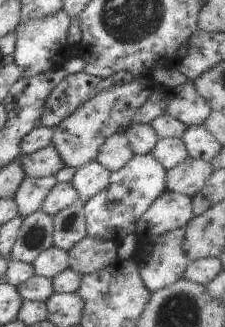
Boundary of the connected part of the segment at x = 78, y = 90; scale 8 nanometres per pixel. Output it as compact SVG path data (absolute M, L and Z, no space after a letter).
M120 71L106 79L96 78L84 72L69 75L48 95L40 115L40 126L50 129L58 127L92 97L100 95L102 91L110 91L113 87L128 85L134 79L136 76L130 71Z

